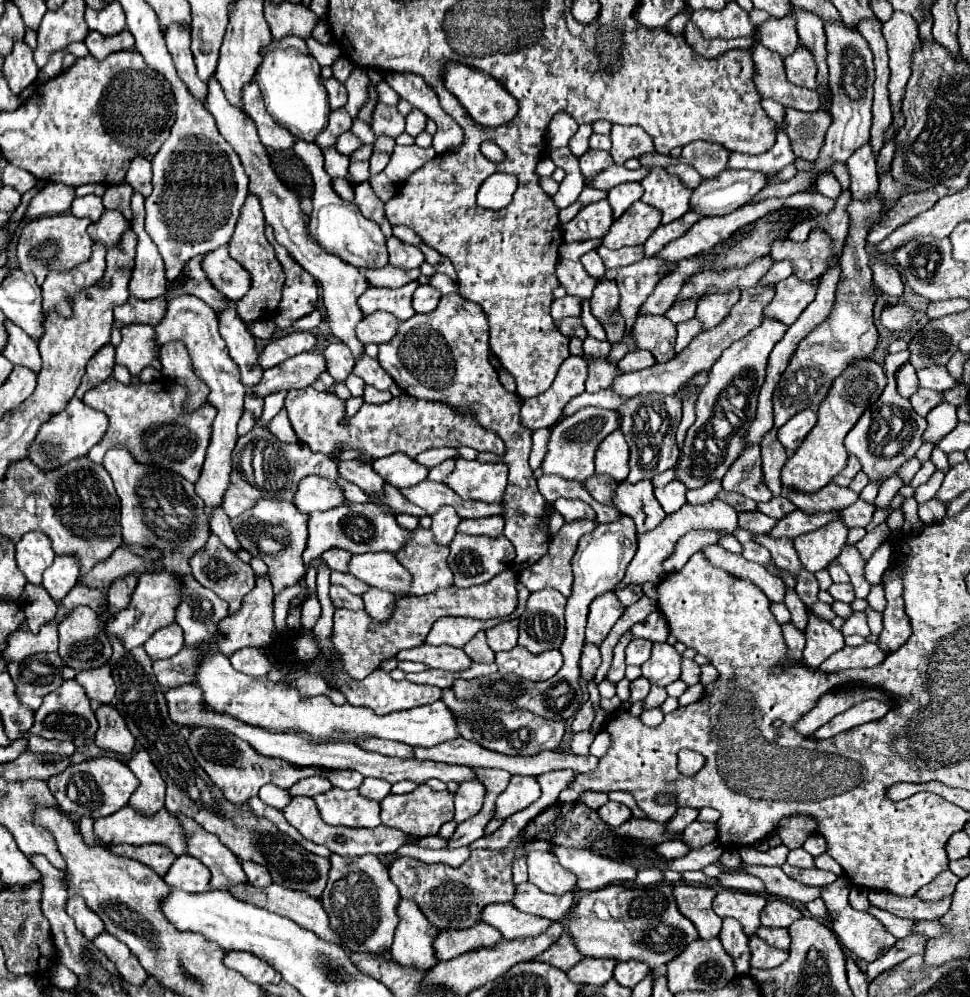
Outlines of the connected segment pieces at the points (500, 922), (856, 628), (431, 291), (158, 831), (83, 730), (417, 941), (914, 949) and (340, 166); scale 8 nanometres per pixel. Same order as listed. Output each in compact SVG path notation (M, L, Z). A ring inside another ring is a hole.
M512 903L504 905L488 905L482 909L480 919L498 929L504 939L522 939L522 937L532 937L540 935L540 931L546 931L550 921L546 919L536 919L534 915L516 911Z
M854 613L850 615L844 625L842 625L842 635L862 635L862 637L868 637L870 635L870 629L868 629L868 623L866 623L866 615L864 613Z
M420 285L416 291L414 291L414 309L416 313L430 313L438 307L438 301L440 301L440 291L430 287L430 285Z
M122 807L114 815L108 815L104 819L96 819L94 821L94 831L108 845L114 845L114 843L128 843L128 845L160 843L160 845L166 845L168 849L172 849L176 855L186 853L186 837L184 837L184 831L182 831L178 819L172 813L168 813L166 809L158 811L158 815L154 819L144 819L144 815L136 815L132 811L132 807Z
M64 681L62 687L48 693L42 705L36 709L34 725L28 731L28 735L34 733L44 739L58 739L58 741L84 741L84 739L94 739L96 731L98 731L98 721L86 697L84 687L76 681Z
M400 899L398 903L398 927L394 931L392 957L400 965L412 965L420 969L432 969L438 959L432 951L432 939L438 929L424 917L414 901Z
M908 935L908 937L900 939L890 951L886 951L880 959L876 959L874 963L868 965L868 971L866 971L868 981L872 981L882 971L888 971L894 965L902 963L904 959L908 959L912 955L918 955L918 953L924 953L924 939L926 937L922 937L922 935Z
M335 148L323 150L324 167L327 173L334 178L347 178L350 161L349 158Z

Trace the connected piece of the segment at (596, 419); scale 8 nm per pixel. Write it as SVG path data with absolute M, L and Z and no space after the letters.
M576 411L572 417L562 419L560 423L556 423L556 427L552 427L542 473L552 473L584 483L590 475L594 475L594 453L598 449L598 443L604 441L604 437L608 437L618 427L620 421L616 411Z

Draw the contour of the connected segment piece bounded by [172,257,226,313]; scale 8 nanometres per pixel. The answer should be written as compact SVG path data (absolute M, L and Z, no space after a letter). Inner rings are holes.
M194 257L186 267L184 271L180 273L180 277L176 279L176 287L172 289L174 295L194 295L198 299L202 299L206 305L212 307L214 313L222 311L226 305L224 305L224 295L212 287L208 275L204 273L202 269L202 259L204 257Z

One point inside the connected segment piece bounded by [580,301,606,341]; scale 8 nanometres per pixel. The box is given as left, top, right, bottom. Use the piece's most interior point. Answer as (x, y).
(593, 326)

